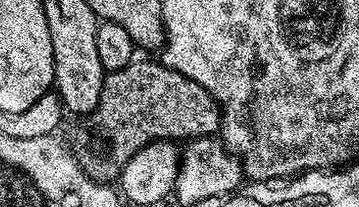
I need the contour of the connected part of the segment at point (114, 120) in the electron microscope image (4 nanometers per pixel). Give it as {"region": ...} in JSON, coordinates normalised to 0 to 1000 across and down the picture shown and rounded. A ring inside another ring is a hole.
{"region":[[[401,275],[401,290],[370,295],[326,343],[304,343],[292,357],[284,411],[284,469],[253,556],[231,580],[245,652],[223,652],[206,700],[212,768],[262,879],[309,889],[331,870],[343,836],[343,807],[398,705],[421,686],[451,686],[457,676],[532,681],[554,667],[582,667],[610,638],[618,546],[604,483],[565,430],[546,391],[507,367],[485,329],[465,324],[460,304],[426,295]]]}

